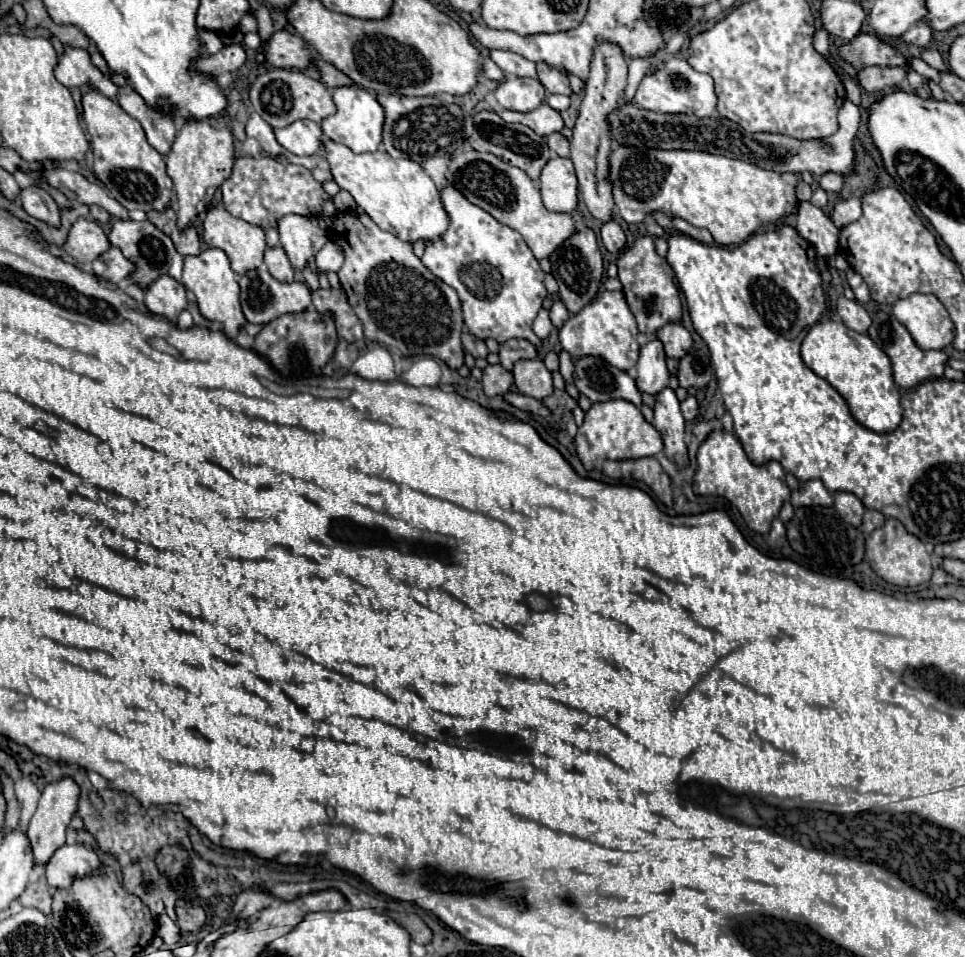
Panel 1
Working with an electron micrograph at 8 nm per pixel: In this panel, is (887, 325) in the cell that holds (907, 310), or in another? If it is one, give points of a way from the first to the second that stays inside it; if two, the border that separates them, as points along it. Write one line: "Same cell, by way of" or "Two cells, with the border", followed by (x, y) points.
Two cells, with the border (892, 314), (907, 328), (915, 344), (921, 350), (944, 350)

